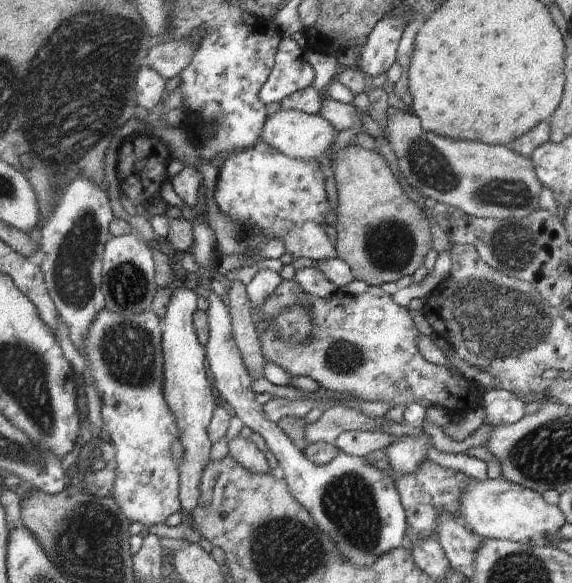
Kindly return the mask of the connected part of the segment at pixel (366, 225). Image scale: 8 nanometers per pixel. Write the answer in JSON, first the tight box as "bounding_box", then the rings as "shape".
{"bounding_box":[330,145,432,286],"shape":[[[358,145],[348,146],[331,155],[330,165],[334,171],[332,190],[337,208],[336,258],[342,259],[350,267],[354,279],[364,281],[368,286],[380,286],[382,283],[396,283],[398,279],[412,275],[420,265],[424,265],[426,253],[432,249],[430,221],[422,209],[421,201],[411,201],[398,178],[394,176],[386,160],[378,153],[366,151]]]}

